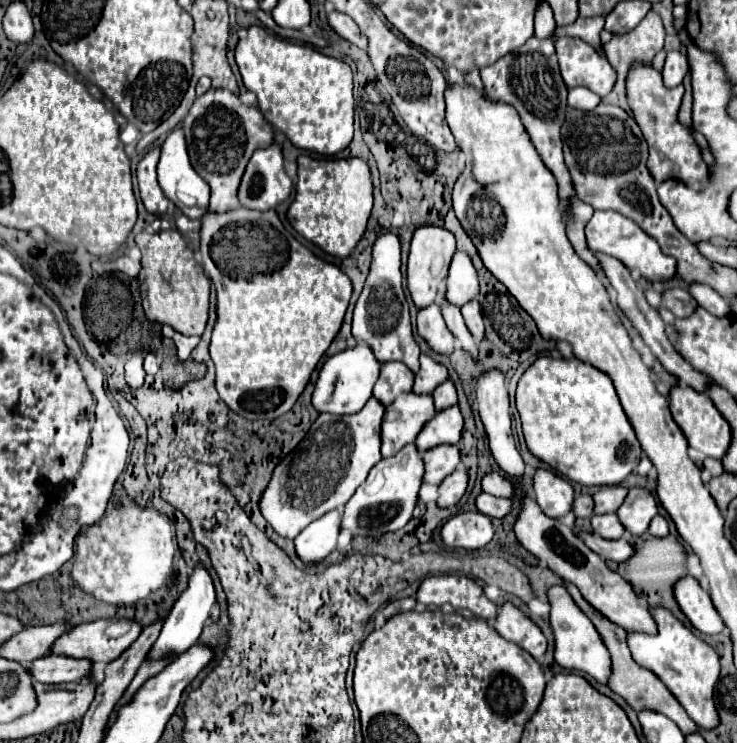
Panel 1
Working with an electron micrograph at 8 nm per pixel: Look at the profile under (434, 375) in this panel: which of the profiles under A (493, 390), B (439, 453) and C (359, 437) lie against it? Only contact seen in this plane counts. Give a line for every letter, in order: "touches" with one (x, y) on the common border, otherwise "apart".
A: apart
B: apart
C: apart

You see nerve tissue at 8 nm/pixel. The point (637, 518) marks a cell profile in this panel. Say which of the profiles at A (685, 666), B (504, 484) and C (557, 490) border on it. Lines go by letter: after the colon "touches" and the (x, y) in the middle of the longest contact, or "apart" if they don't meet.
A: apart
B: apart
C: apart

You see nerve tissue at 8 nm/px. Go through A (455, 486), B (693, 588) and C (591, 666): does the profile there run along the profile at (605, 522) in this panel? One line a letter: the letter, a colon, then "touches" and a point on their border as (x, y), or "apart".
A: apart
B: apart
C: apart

